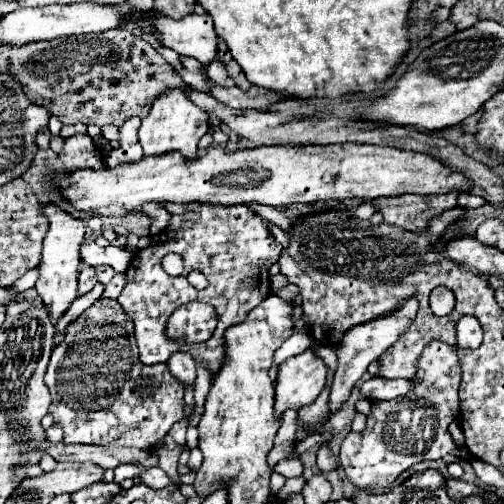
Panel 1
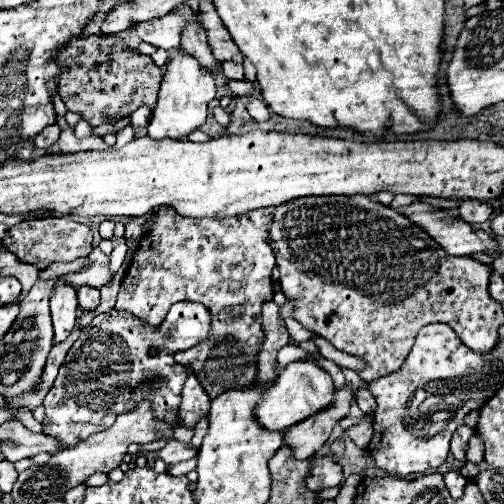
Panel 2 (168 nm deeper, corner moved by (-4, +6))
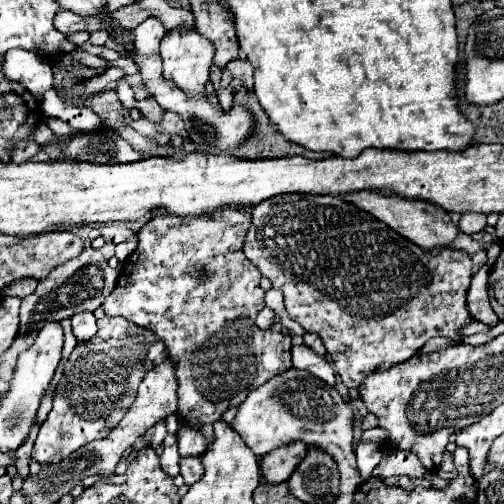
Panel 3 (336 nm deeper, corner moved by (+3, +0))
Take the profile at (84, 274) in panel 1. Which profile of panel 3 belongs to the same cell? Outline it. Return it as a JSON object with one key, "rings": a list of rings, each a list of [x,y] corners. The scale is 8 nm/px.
{"rings":[[[80,312],[80,314],[74,314],[70,316],[70,322],[72,322],[72,330],[74,330],[74,336],[78,340],[88,340],[96,334],[96,318],[92,312]]]}

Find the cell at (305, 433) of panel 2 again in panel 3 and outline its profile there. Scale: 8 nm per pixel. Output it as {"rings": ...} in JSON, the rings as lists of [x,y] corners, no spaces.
{"rings":[[[300,440],[274,448],[260,460],[264,482],[280,484],[280,482],[288,480],[290,474],[294,472],[294,468],[306,458],[306,454],[308,454],[308,444],[304,444]]]}

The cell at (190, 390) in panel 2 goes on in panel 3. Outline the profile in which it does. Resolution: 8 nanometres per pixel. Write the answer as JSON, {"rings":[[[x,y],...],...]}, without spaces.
{"rings":[[[178,418],[178,446],[180,456],[200,456],[206,450],[206,438],[200,428],[194,428]]]}

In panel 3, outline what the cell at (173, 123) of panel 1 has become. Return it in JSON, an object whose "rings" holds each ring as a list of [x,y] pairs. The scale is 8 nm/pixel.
{"rings":[[[174,28],[166,32],[164,42],[160,44],[160,58],[164,66],[164,78],[172,80],[186,96],[198,96],[206,92],[206,84],[210,80],[210,66],[212,66],[214,46],[200,38],[194,28]]]}

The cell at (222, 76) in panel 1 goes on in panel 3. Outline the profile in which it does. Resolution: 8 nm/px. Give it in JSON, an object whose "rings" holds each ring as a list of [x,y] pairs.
{"rings":[[[236,58],[236,60],[226,64],[226,70],[232,74],[234,80],[242,80],[244,86],[248,86],[248,88],[252,86],[252,66],[250,66],[248,60]]]}

